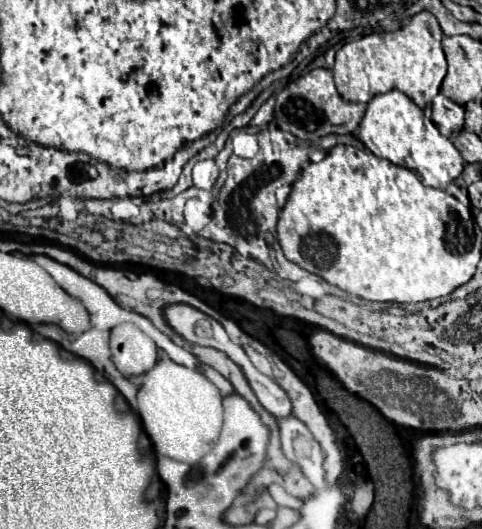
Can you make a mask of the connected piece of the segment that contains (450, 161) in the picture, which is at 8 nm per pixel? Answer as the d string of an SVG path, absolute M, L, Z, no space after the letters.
M398 89L376 95L368 103L368 111L360 123L358 137L376 157L388 159L394 165L402 165L414 171L426 187L446 189L446 185L454 181L464 167L464 159L458 149L440 134L430 119L426 119L424 110Z

